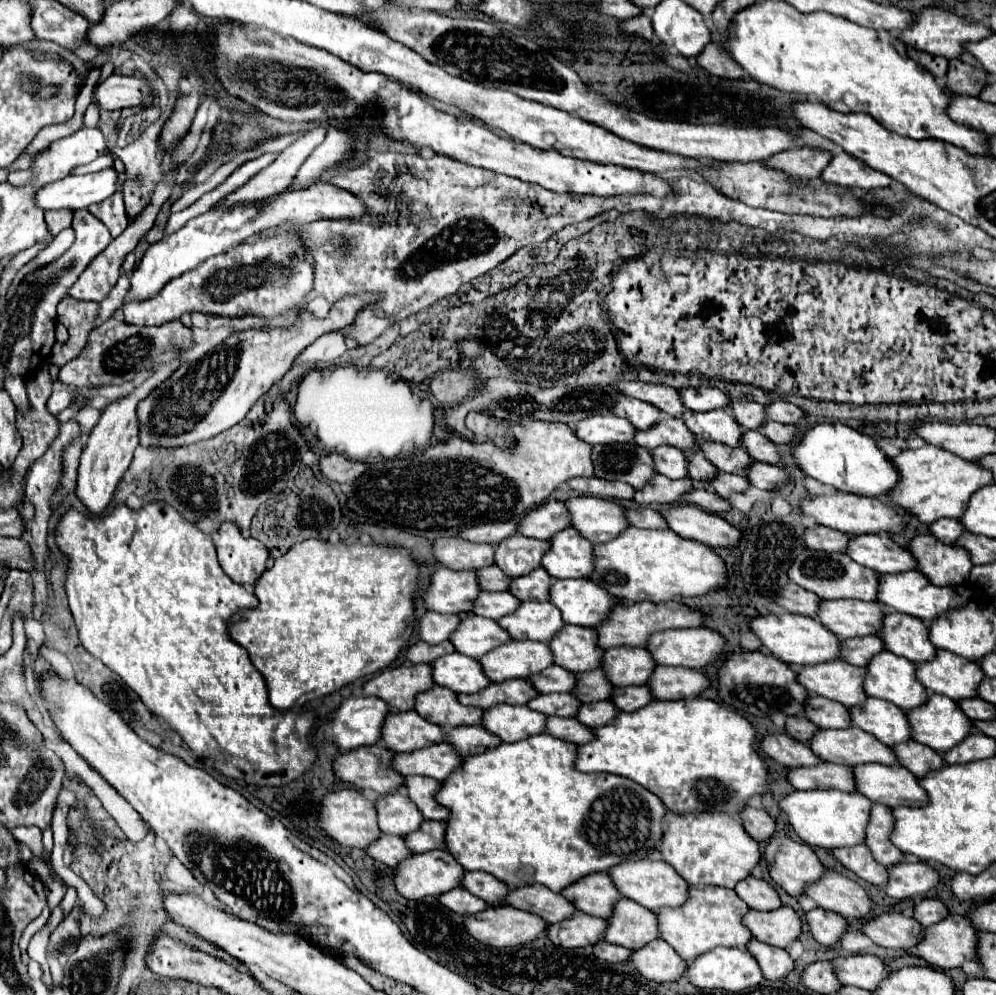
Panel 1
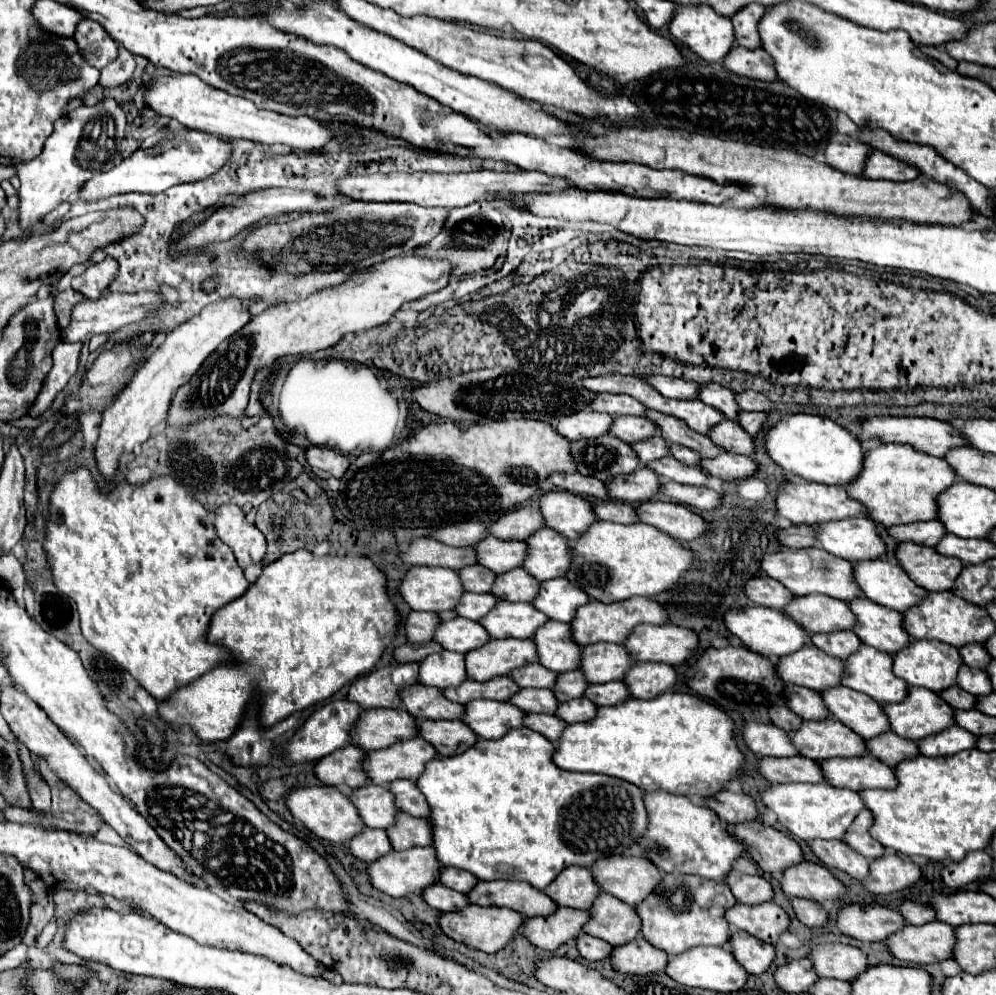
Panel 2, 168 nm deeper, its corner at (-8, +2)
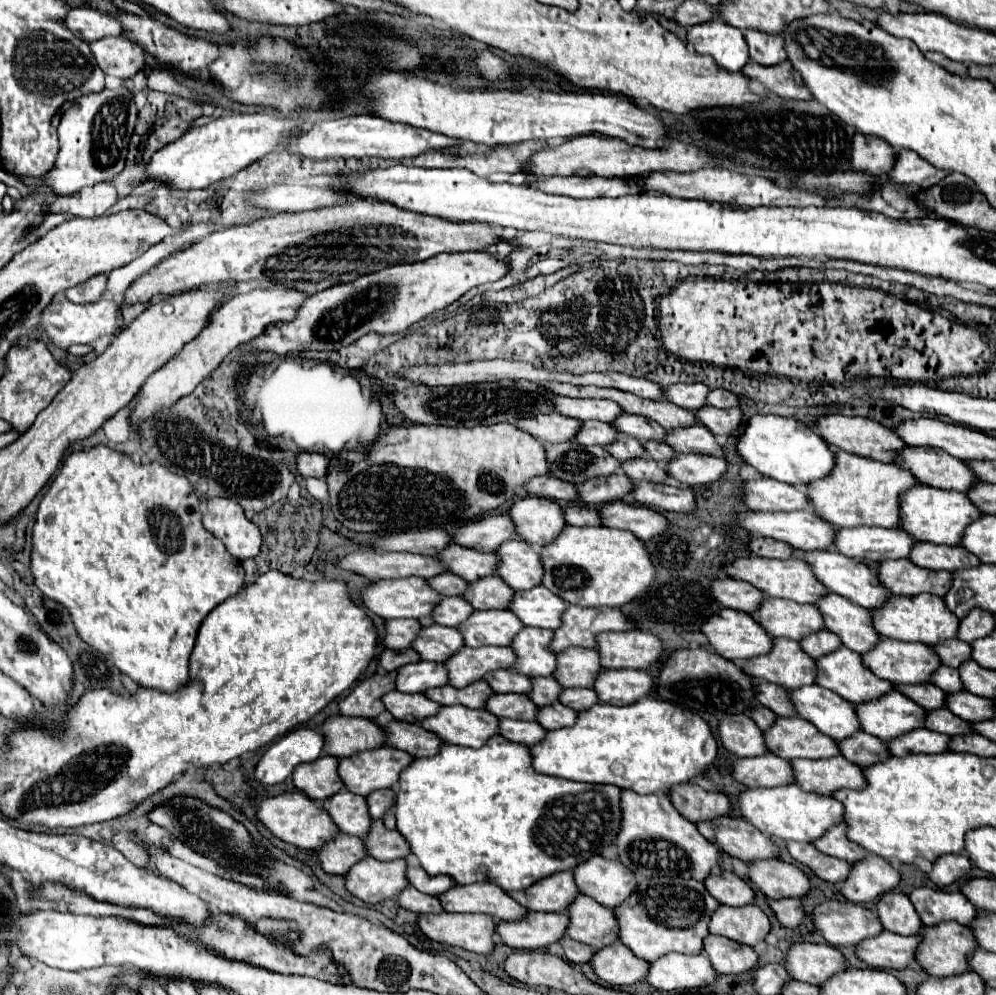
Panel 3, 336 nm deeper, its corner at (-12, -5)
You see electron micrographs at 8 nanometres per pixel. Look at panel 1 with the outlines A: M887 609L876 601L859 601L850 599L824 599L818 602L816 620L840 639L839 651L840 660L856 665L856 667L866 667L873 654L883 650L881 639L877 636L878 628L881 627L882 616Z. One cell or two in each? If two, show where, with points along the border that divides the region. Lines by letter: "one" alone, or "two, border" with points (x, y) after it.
A: two, border (876, 634), (853, 636), (840, 640)

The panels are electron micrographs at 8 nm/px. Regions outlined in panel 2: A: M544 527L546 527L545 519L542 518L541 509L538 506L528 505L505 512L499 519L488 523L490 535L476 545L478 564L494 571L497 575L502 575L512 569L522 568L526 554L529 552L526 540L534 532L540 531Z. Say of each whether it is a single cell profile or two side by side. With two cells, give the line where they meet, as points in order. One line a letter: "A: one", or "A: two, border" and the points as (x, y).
A: two, border (490, 534), (506, 540), (525, 540)

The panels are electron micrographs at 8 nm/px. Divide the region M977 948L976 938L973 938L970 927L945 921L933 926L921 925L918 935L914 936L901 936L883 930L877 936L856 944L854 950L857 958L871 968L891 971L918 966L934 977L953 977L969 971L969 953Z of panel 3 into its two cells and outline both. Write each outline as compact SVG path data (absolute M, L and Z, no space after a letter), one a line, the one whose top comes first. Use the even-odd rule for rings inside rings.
M945 921L933 926L921 925L918 935L921 942L914 954L915 966L934 977L953 977L969 971L969 953L978 948L970 927L958 922Z
M883 930L854 947L855 954L868 967L885 971L915 966L914 954L921 942L919 935L901 936Z

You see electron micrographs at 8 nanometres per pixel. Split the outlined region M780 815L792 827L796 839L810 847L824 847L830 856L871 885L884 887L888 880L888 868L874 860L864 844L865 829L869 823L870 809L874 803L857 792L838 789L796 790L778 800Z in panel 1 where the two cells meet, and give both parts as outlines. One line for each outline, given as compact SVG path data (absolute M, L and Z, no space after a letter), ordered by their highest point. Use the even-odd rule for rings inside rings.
M838 789L796 790L778 800L780 815L792 827L796 839L810 847L836 849L864 844L865 829L874 803L857 792Z
M865 844L828 849L830 856L871 885L884 887L888 880L888 868L874 860Z

